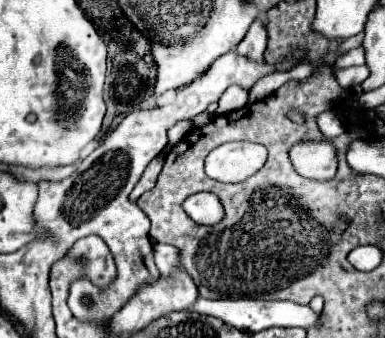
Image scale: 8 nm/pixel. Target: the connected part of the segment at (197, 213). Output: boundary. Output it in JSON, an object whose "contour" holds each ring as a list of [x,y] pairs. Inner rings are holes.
{"contour":[[[198,192],[186,198],[184,210],[196,224],[204,226],[214,226],[224,218],[224,206],[220,204],[218,196],[210,192]]]}

